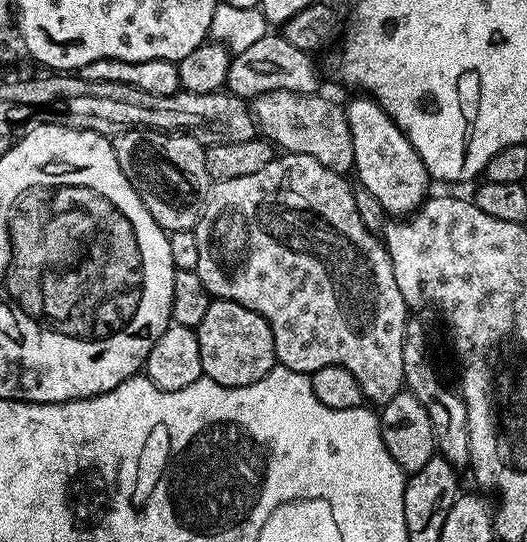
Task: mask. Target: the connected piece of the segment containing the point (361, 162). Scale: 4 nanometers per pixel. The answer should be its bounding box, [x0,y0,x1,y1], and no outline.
[345,94,431,217]

